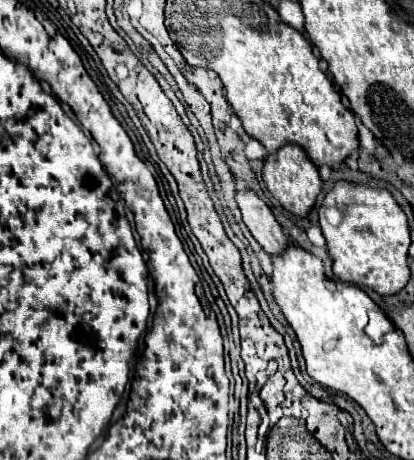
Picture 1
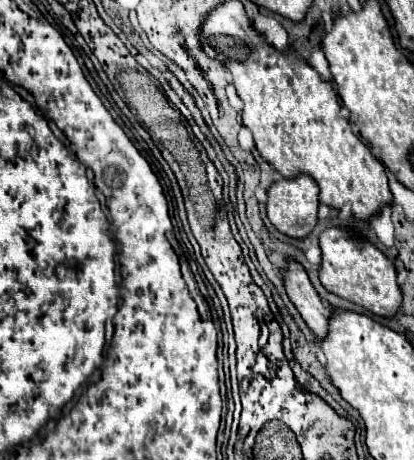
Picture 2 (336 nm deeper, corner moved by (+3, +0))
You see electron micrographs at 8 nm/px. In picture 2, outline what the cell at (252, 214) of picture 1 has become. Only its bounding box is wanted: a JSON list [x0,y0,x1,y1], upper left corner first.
[282,259,330,339]

